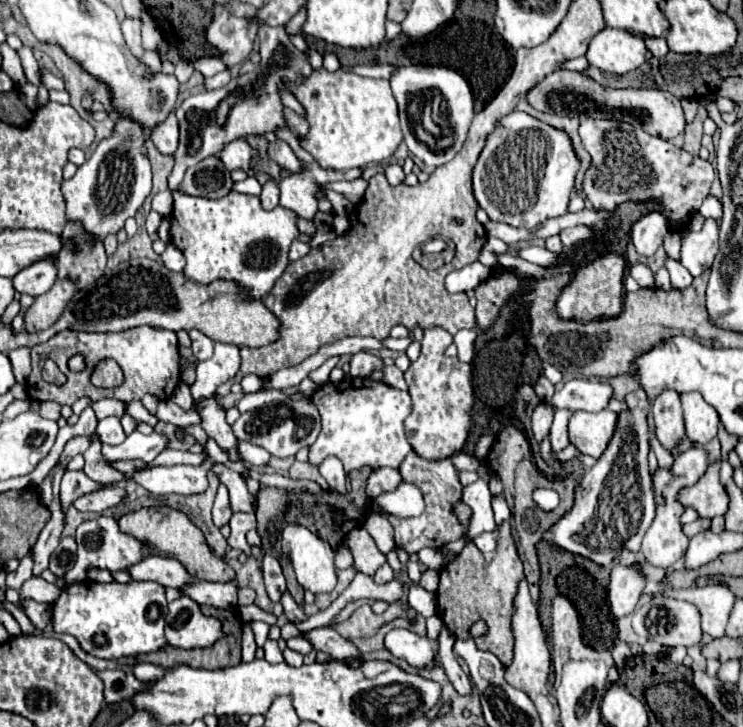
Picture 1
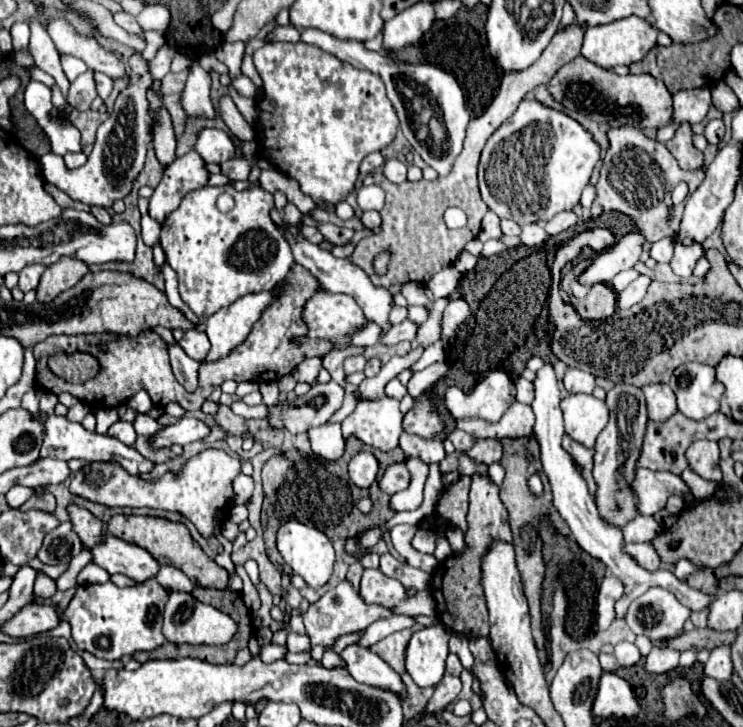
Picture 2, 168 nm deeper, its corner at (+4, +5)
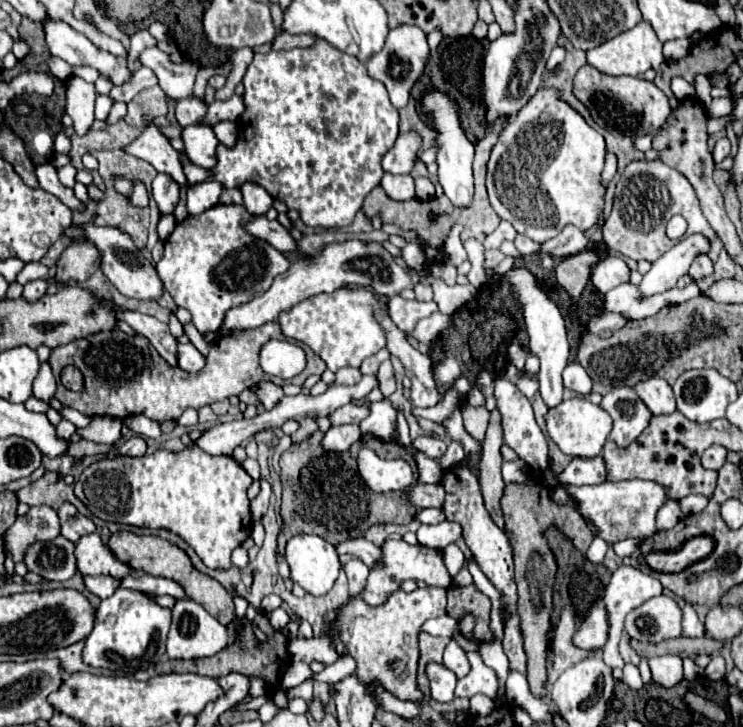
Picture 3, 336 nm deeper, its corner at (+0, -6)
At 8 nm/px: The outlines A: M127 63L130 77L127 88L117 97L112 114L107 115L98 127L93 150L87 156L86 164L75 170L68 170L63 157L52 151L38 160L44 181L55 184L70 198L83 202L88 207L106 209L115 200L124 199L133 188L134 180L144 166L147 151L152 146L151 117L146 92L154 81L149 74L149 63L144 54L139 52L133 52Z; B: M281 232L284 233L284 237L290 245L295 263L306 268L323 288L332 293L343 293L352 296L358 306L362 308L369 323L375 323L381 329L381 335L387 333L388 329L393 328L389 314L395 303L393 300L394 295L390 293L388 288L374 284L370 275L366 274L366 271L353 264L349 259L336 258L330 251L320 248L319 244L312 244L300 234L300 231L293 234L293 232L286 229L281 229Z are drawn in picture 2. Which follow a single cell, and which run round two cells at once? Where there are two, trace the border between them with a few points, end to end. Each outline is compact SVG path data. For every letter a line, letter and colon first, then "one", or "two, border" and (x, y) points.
A: one
B: one

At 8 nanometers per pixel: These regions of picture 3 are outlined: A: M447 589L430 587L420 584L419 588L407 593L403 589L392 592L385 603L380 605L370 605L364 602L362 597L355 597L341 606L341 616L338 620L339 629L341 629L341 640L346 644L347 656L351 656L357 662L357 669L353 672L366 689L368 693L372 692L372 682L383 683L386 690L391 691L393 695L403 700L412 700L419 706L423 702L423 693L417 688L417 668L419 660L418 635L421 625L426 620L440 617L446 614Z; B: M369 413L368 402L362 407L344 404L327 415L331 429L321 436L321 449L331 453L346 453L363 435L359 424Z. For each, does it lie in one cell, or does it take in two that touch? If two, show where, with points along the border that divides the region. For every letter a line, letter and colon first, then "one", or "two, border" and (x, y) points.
A: one
B: two, border (358, 424), (348, 422), (331, 427)

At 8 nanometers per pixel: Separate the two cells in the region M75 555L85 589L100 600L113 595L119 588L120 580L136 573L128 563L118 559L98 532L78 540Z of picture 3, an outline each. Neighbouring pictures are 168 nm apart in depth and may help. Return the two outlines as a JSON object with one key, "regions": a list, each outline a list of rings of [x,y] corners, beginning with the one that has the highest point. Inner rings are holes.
{"regions":[[[[98,532],[78,540],[75,544],[75,555],[78,572],[83,576],[103,575],[122,580],[136,573],[128,563],[118,559]]],[[[83,576],[83,584],[85,589],[99,597],[100,600],[108,598],[116,592],[116,589],[119,588],[119,579],[114,579],[110,576]]]]}

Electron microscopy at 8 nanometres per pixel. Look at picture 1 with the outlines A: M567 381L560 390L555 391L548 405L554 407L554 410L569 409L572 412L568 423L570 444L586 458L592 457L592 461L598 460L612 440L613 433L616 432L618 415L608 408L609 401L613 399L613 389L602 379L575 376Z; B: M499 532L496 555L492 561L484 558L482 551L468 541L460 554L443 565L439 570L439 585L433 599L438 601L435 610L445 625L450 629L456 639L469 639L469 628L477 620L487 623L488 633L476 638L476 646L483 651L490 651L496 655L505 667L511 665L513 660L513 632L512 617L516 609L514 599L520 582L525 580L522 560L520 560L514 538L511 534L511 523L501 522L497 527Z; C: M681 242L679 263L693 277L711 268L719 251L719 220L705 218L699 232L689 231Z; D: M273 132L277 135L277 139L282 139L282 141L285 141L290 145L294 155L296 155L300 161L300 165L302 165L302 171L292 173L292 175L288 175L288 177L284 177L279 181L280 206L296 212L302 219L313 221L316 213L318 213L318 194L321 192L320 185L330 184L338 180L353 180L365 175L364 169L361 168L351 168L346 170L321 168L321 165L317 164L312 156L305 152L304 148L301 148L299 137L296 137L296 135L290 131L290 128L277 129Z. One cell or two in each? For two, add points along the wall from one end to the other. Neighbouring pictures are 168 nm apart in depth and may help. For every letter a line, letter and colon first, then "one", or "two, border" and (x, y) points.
A: two, border (607, 408), (597, 411), (575, 410), (572, 412)
B: one
C: one
D: one

